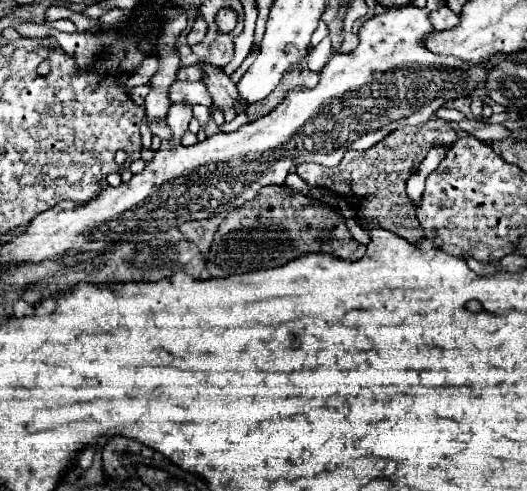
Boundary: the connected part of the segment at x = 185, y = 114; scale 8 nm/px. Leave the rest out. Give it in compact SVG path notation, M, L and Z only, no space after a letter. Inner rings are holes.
M177 102L169 108L169 114L167 114L167 124L171 126L173 134L175 134L175 142L181 140L183 132L187 130L189 126L189 120L193 118L193 104L187 104L187 102Z

